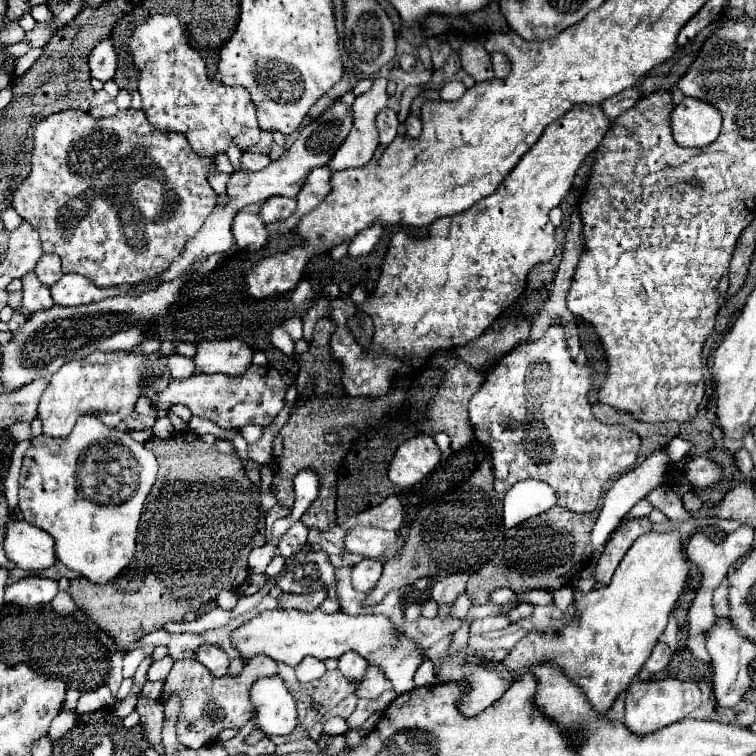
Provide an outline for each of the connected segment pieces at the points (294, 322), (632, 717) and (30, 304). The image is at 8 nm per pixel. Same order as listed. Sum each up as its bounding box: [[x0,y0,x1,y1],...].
[[283,317,303,341],[623,679,699,737],[21,271,53,313]]

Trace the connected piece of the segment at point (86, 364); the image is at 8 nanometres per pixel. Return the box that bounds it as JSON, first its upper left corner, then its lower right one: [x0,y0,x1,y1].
[37,351,171,437]

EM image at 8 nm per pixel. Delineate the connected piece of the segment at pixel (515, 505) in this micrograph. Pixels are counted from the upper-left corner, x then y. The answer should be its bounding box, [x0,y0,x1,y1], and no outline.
[503,479,557,529]

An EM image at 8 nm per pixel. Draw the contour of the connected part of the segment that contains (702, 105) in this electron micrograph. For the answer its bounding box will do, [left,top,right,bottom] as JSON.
[671,97,721,147]

